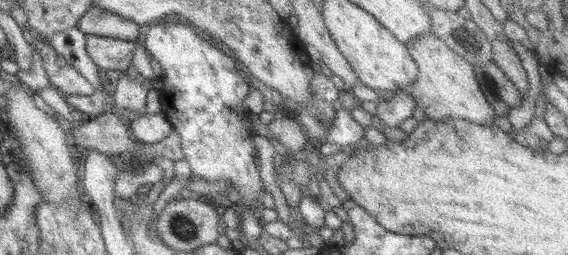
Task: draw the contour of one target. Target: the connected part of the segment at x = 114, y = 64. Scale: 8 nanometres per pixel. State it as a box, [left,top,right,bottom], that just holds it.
[84,35,135,74]

